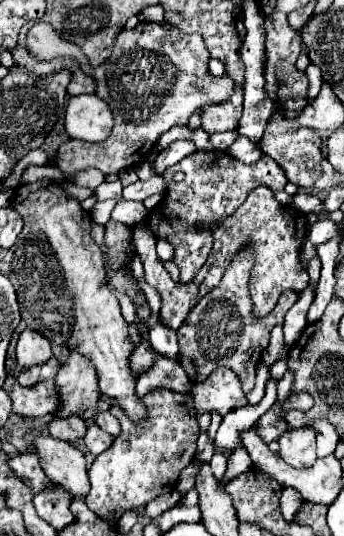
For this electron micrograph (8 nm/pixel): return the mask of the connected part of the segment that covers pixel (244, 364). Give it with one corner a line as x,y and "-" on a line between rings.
244,246
232,256
220,284
212,288
194,306
194,310
190,310
190,314
178,328
176,334
180,344
182,368
186,370
192,382
204,380
218,366
228,366
238,376
244,388
244,394
248,394
254,388
254,370
256,370
256,364
260,362
262,352
268,346
270,330
284,322
284,316
292,308
292,304
298,300
298,294
292,290
286,290
284,296
280,296
274,310
268,316
258,318
254,314
254,304
248,292
248,278
252,268
254,268
254,248

